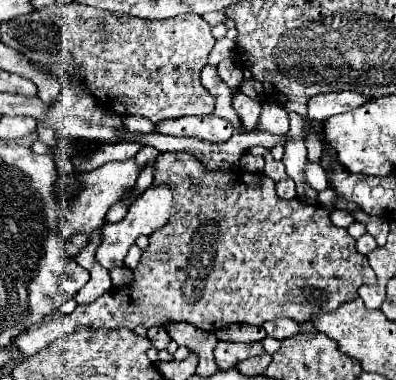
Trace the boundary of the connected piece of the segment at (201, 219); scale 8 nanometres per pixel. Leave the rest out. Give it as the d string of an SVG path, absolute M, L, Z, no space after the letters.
M162 153L156 163L156 173L154 173L154 185L160 183L168 183L172 187L173 208L170 216L170 221L166 227L162 227L162 231L156 231L156 235L150 235L150 247L142 253L142 259L138 263L138 267L134 269L134 281L128 287L116 287L112 291L108 291L106 295L98 297L94 303L90 305L78 305L70 315L64 315L56 321L48 321L42 323L38 327L32 327L24 333L20 333L16 337L16 347L26 355L34 355L40 349L48 347L48 343L52 343L54 339L58 339L60 335L68 335L72 331L76 331L76 327L106 327L106 329L116 329L116 327L126 327L126 329L134 329L138 325L144 327L162 327L168 321L184 321L184 323L192 323L194 327L202 329L202 331L218 331L220 327L226 327L228 323L248 323L248 325L262 325L266 321L278 319L278 317L288 317L294 319L296 323L304 323L308 317L320 313L320 311L332 311L336 307L340 307L346 301L354 301L358 297L358 287L364 283L376 283L376 275L372 275L372 269L368 265L368 259L364 255L360 255L354 247L354 237L348 235L346 229L338 229L332 225L330 221L330 213L326 209L322 209L320 205L304 205L300 199L290 199L284 201L276 195L274 191L274 181L270 177L266 177L264 173L254 173L254 183L242 185L242 181L236 177L234 171L208 171L202 167L202 163L192 157L190 153Z

